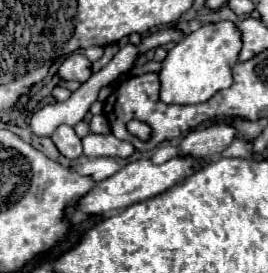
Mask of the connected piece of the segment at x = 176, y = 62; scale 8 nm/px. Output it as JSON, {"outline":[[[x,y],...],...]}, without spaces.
{"outline":[[[230,21],[210,23],[186,35],[180,43],[176,43],[168,51],[166,59],[162,61],[162,69],[158,71],[160,101],[168,105],[188,105],[208,101],[214,93],[232,85],[232,65],[236,65],[238,53],[240,53],[240,31]]]}

